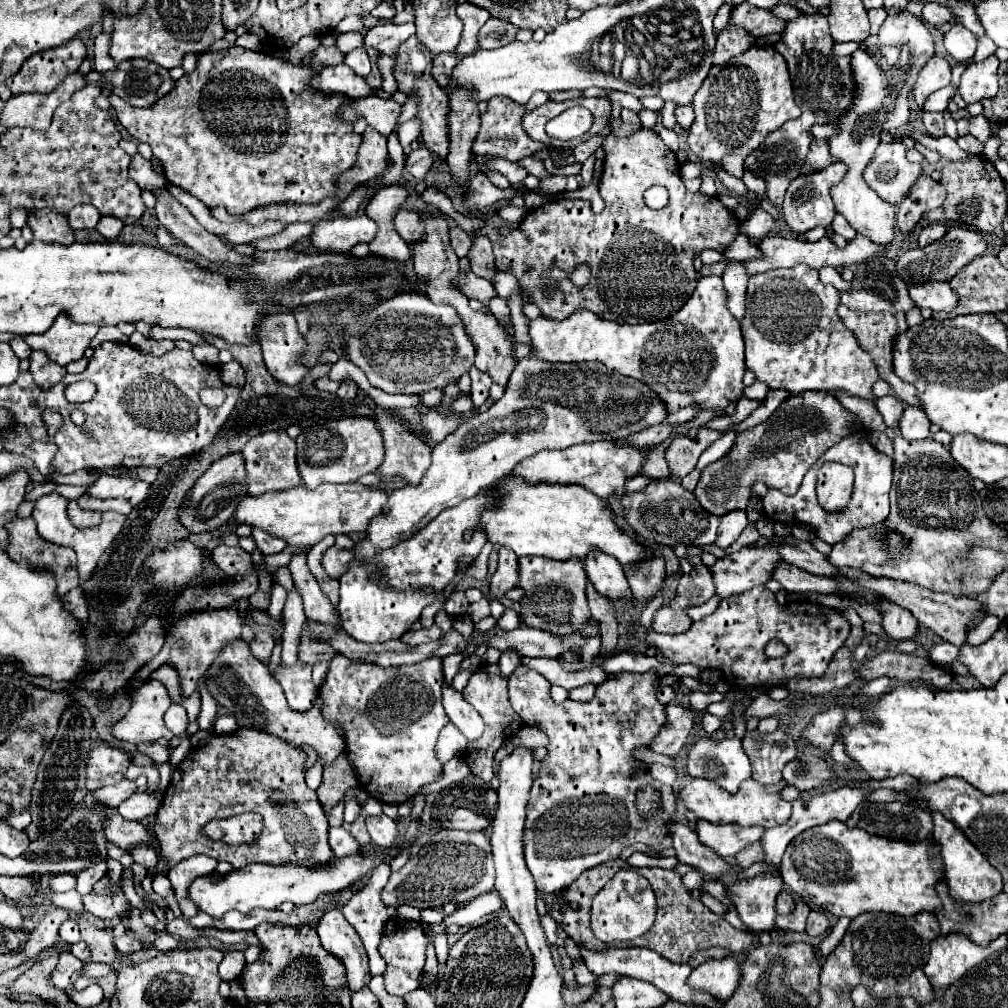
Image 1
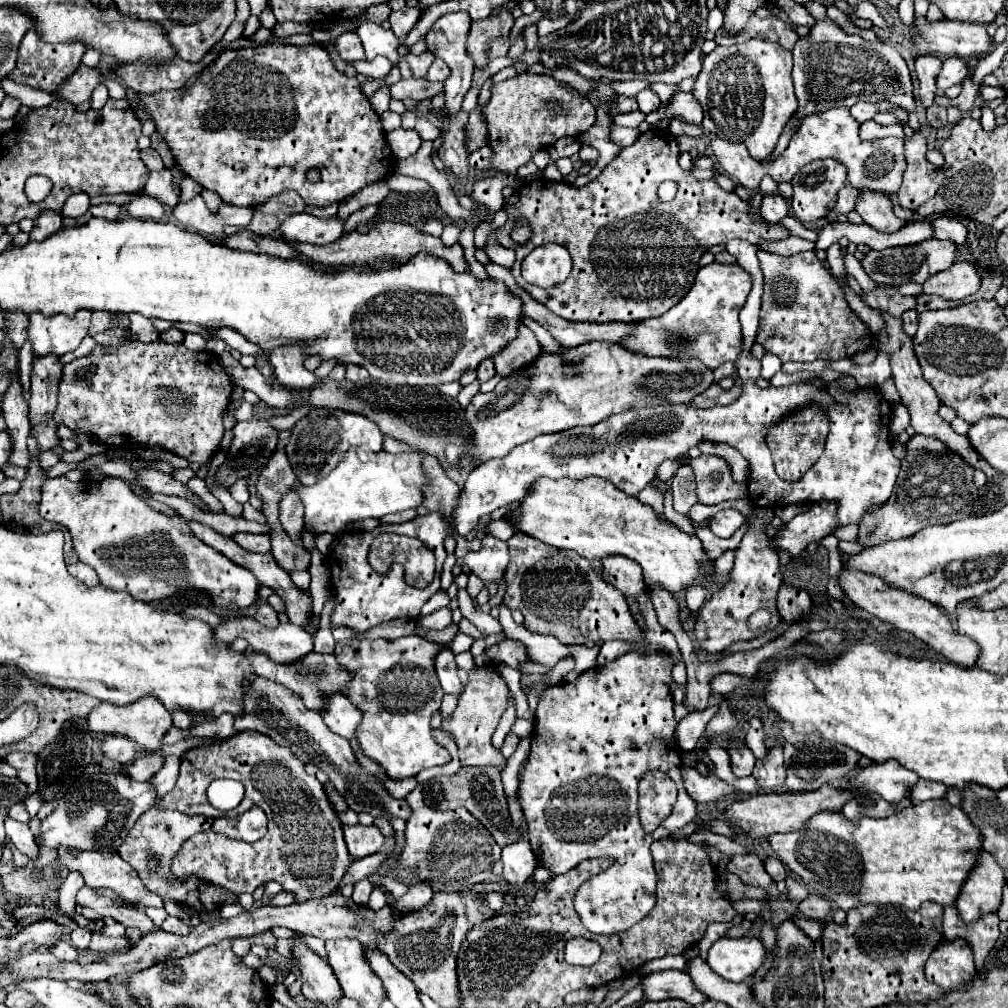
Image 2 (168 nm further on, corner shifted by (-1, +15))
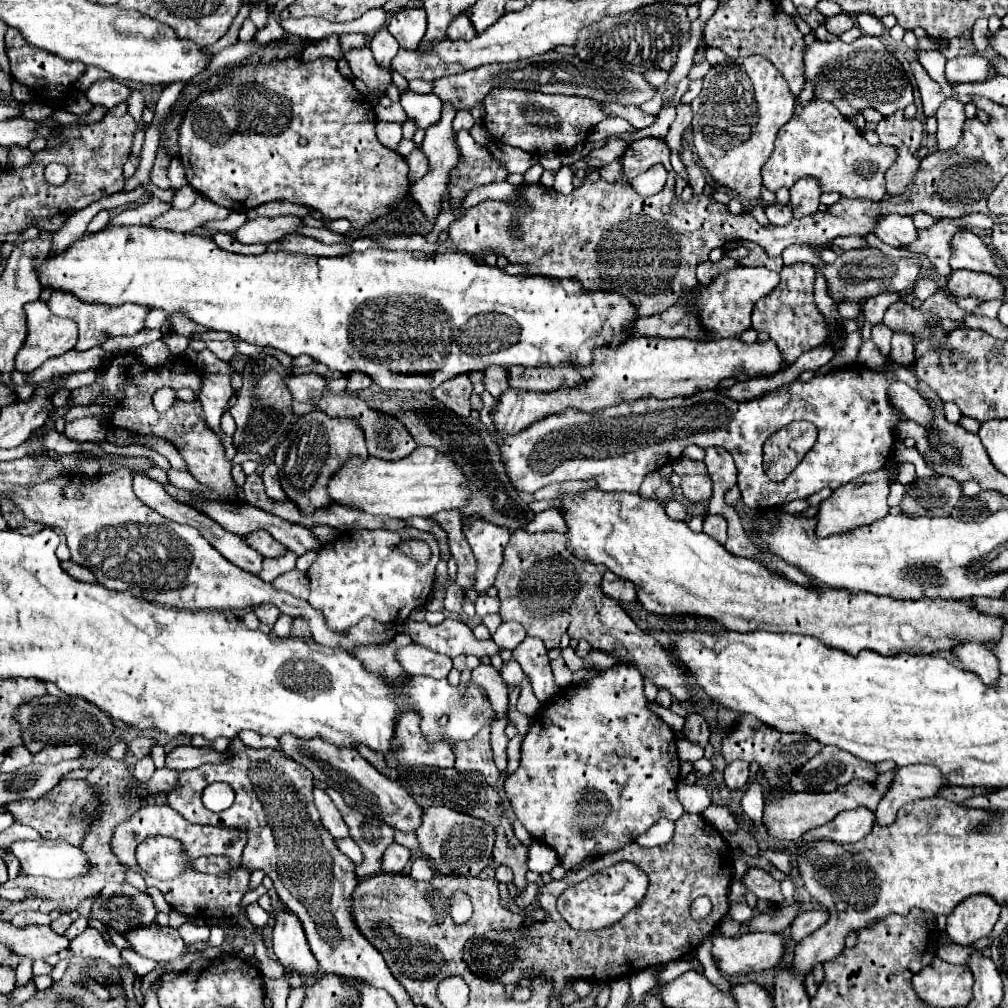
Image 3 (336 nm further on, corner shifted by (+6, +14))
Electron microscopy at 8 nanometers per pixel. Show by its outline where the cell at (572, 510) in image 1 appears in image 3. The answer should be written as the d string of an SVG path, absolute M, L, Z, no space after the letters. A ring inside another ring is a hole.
M588 490L578 496L562 496L562 506L566 510L564 520L568 524L570 548L594 564L604 564L616 576L636 584L638 602L654 614L690 614L696 618L710 618L728 630L748 632L764 628L768 632L792 632L814 636L822 644L844 650L856 656L860 650L876 650L878 654L890 656L900 652L912 654L932 654L940 650L952 650L964 642L980 642L986 646L996 646L1002 636L1004 618L982 614L972 602L960 600L894 600L890 596L874 596L868 592L850 592L838 588L800 586L780 574L768 570L756 560L740 558L730 554L722 544L718 544L708 534L696 534L686 522L670 520L660 502L642 498L640 494L628 492L602 492Z

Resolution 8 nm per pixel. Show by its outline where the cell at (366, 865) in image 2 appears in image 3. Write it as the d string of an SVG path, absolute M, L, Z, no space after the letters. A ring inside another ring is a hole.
M392 844L386 852L384 852L384 862L382 862L382 870L384 872L402 872L404 866L410 862L410 850L404 848L402 844Z

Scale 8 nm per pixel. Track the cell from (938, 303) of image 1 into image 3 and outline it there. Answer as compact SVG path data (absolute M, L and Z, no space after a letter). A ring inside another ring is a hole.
M954 270L946 284L956 296L970 296L978 300L1004 300L1006 290L996 276L966 270Z

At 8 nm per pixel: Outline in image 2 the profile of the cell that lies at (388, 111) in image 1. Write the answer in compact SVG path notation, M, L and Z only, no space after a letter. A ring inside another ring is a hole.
M401 79L389 87L389 93L393 99L425 99L433 97L443 91L443 83L431 83L431 81L419 81L419 79Z

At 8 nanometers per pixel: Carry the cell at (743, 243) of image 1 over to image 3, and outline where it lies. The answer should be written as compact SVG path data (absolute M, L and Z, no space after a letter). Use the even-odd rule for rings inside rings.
M790 246L788 250L784 250L782 254L784 264L792 264L792 262L806 262L810 266L814 266L816 270L820 270L826 278L828 284L828 294L834 300L834 304L840 302L864 302L872 296L878 296L882 292L898 292L904 294L906 290L910 290L914 286L914 282L918 280L920 274L920 264L914 258L886 258L878 248L858 248L858 250L848 250L842 252L836 262L826 264L822 262L814 248L810 246Z

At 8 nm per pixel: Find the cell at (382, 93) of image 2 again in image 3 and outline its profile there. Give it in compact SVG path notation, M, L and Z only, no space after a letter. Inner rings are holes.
M382 28L372 36L370 50L372 50L376 62L380 62L380 66L390 66L390 58L396 56L396 52L400 50L400 44L396 42L396 38L392 34L388 34L386 28Z

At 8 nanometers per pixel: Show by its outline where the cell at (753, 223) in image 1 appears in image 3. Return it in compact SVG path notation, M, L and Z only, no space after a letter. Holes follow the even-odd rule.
M768 204L766 208L766 214L768 214L768 220L776 226L784 226L788 222L792 222L792 206L790 204Z

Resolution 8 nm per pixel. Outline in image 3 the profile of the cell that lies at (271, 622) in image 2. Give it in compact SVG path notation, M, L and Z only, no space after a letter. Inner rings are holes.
M260 604L254 612L258 614L258 618L260 618L264 624L270 624L270 626L274 626L276 620L278 620L278 616L280 616L280 610L278 610L276 606L272 606L272 604Z

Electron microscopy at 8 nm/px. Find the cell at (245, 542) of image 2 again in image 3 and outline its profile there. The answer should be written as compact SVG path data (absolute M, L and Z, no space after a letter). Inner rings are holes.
M256 530L252 534L252 542L248 546L258 550L264 558L280 558L286 552L286 548L278 540L274 540L272 534L266 530Z

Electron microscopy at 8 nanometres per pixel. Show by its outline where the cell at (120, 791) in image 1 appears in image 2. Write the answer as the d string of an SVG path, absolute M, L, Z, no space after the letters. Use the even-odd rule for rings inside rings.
M145 755L145 757L139 757L133 763L129 763L125 767L125 775L135 781L149 781L157 773L157 769L161 769L161 765L163 765L163 757Z

